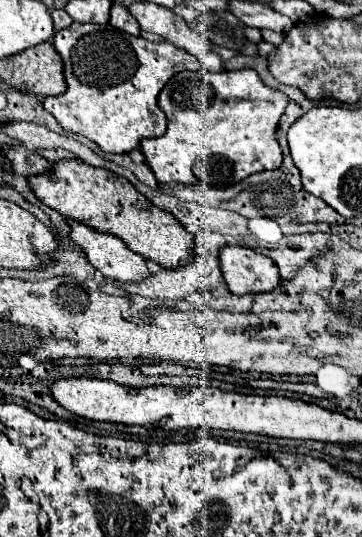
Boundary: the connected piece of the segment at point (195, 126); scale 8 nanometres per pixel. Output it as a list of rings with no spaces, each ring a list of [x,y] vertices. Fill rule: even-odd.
[[[238,70],[238,72],[178,72],[170,82],[162,88],[158,96],[158,106],[164,110],[168,118],[168,130],[160,138],[146,138],[140,144],[144,156],[158,182],[182,182],[196,184],[204,182],[208,186],[226,188],[234,182],[244,180],[250,174],[276,170],[282,166],[282,150],[276,140],[276,126],[280,116],[284,114],[288,104],[288,96],[268,88],[254,70]]]

